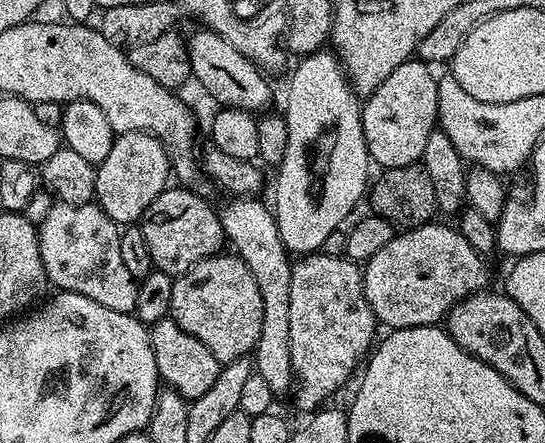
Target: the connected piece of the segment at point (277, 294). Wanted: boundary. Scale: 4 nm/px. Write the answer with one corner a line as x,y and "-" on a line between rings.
238,196
229,199
229,204
219,209
224,239
233,244
235,255
254,274
258,290
262,294
262,334
254,349
254,372
266,378
267,385
275,394
282,394
294,384
292,363
290,362
290,278
292,264
290,253
278,234
273,209
263,204
263,199

